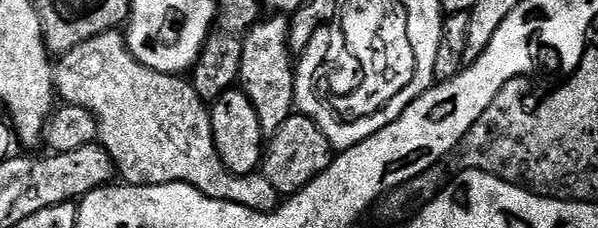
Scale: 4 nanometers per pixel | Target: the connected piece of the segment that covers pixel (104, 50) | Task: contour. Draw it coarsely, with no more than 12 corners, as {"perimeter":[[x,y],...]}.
{"perimeter":[[123,31],[54,64],[125,185],[189,184],[274,212],[236,176],[187,79],[142,66]]}

